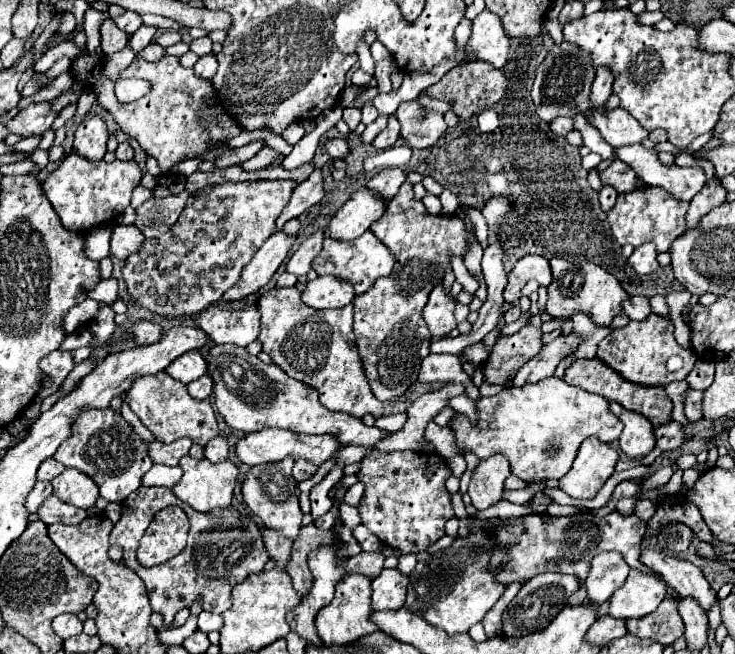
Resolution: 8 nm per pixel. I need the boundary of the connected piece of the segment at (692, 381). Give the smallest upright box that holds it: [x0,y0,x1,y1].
[686,360,714,390]

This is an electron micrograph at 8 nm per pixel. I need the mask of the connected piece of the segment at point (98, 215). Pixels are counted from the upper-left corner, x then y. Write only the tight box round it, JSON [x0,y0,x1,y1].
[42,152,142,232]

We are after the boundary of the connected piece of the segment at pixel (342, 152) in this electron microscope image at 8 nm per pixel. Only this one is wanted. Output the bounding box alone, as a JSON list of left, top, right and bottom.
[326,138,348,158]

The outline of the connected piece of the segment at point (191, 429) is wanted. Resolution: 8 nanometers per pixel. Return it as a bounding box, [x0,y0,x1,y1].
[126,372,220,446]

